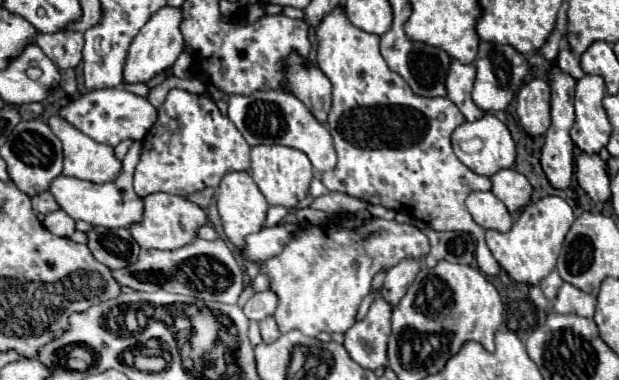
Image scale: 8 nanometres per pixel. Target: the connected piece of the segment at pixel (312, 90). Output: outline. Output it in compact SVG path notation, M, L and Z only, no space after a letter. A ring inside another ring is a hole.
M291 54L285 64L287 90L291 90L311 110L311 114L325 124L331 108L331 82L313 62L303 64L297 54Z

